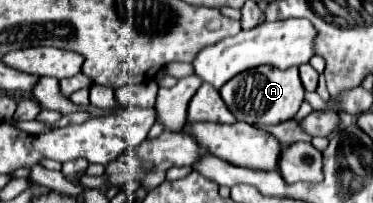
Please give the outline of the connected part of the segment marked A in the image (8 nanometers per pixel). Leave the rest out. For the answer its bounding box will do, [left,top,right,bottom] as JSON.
[219,65,305,125]

